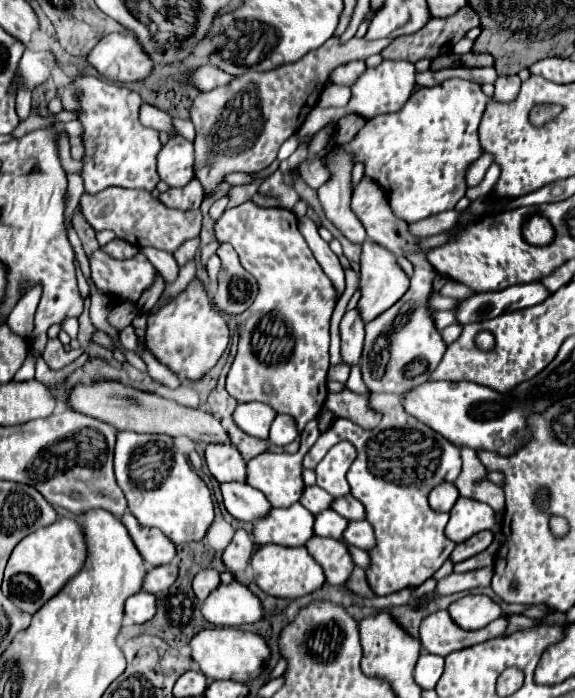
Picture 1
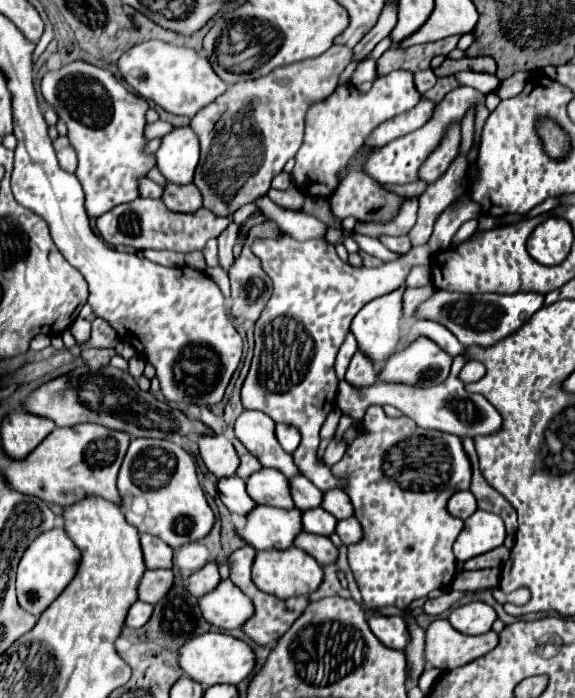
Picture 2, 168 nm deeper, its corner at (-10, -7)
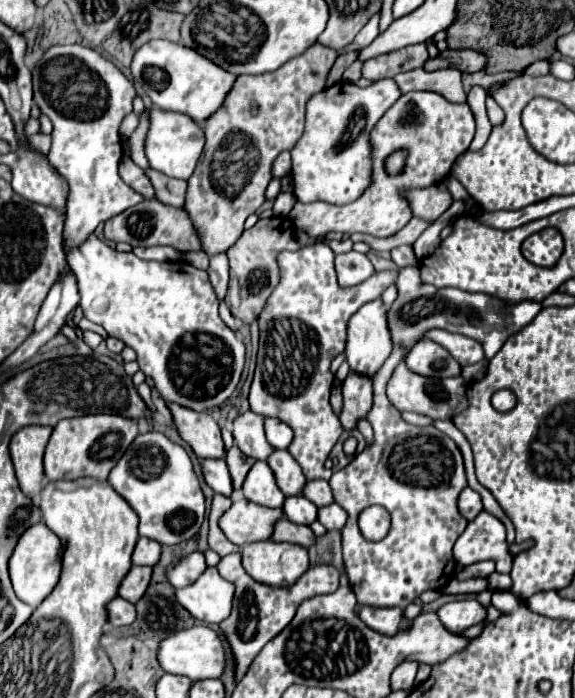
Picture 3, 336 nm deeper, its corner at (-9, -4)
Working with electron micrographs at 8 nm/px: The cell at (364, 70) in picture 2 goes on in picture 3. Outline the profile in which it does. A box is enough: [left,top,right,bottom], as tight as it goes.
[344,60,362,82]

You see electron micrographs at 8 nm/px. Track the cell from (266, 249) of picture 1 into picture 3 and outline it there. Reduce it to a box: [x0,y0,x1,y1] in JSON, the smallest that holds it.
[248,242,398,480]

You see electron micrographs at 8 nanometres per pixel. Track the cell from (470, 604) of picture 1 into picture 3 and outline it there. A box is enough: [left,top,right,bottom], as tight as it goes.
[436,600,486,632]

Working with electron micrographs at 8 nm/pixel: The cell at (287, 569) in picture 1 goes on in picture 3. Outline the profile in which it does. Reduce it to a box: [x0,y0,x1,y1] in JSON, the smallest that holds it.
[242,540,310,586]

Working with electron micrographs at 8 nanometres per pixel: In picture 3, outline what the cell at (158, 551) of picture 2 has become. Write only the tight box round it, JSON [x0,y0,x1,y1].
[132,538,162,566]

